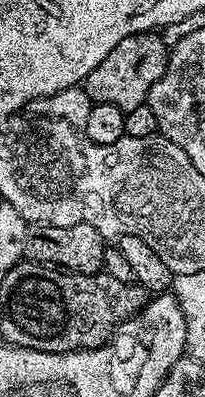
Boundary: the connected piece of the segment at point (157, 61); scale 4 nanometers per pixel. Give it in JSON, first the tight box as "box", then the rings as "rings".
{"box":[82,31,169,112],"rings":[[[140,31],[137,35],[118,41],[118,45],[114,45],[114,49],[106,53],[105,59],[84,78],[82,84],[93,103],[118,105],[118,109],[125,112],[147,104],[154,81],[162,77],[168,64],[169,44],[163,38],[160,40],[158,36],[159,34],[151,31]]]}

